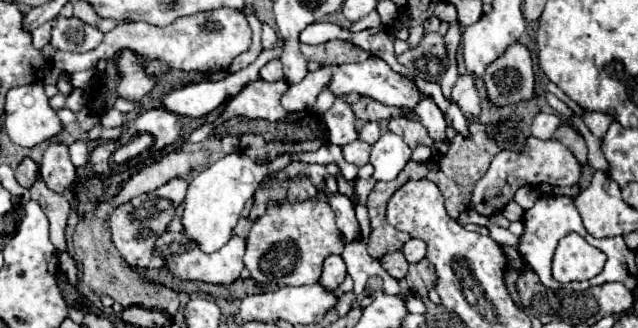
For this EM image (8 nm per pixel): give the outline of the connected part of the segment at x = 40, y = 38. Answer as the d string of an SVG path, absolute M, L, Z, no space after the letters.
M52 19L52 21L48 21L48 23L44 23L44 25L40 25L38 29L34 29L32 31L32 45L36 45L38 49L42 49L44 45L48 45L50 43L50 33L52 33L52 27L56 25L56 19Z

